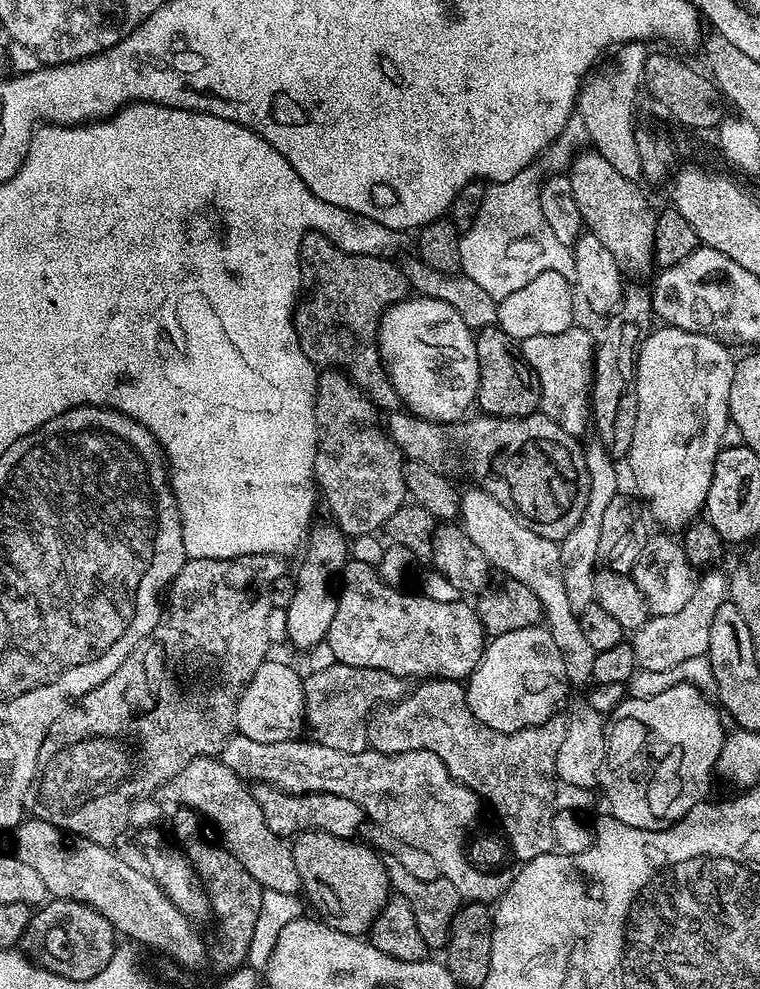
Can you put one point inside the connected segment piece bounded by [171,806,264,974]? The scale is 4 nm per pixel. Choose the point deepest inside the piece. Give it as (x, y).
(236, 896)

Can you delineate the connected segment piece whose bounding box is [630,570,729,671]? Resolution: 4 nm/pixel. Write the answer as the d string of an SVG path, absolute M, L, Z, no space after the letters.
M708 570L699 577L694 598L677 610L674 614L661 616L649 615L648 620L640 628L631 633L630 643L636 655L637 665L646 671L664 671L678 666L680 662L703 656L707 653L710 640L710 625L714 614L718 614L718 606L728 599L729 577L720 572Z

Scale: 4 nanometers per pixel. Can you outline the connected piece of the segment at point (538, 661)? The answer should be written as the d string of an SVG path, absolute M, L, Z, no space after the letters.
M537 626L510 630L498 637L498 644L501 644L504 649L496 656L496 668L492 668L492 652L485 650L478 666L466 677L464 696L468 700L468 709L472 711L474 718L478 718L478 722L490 726L490 730L495 732L517 732L523 728L545 724L547 720L557 715L558 706L561 703L562 706L569 699L570 685L557 642L554 638L550 638L547 627Z

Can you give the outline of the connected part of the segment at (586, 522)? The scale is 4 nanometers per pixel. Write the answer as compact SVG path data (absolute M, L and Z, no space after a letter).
M593 442L592 445L587 445L584 448L584 458L586 460L586 474L590 478L590 494L586 502L586 510L582 514L578 526L574 526L574 530L570 530L570 534L566 534L563 540L559 541L567 597L577 609L590 606L597 599L598 580L592 575L596 572L596 566L598 567L602 516L606 511L606 506L613 501L622 488L616 481L617 461L599 442Z

